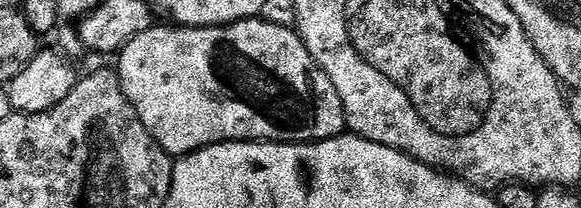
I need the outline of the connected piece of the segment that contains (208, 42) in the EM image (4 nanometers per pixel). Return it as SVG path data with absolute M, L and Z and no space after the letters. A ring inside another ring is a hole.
M264 18L240 19L225 27L154 25L118 52L120 87L163 151L183 157L215 143L320 143L345 130L338 89L310 57L299 34Z

